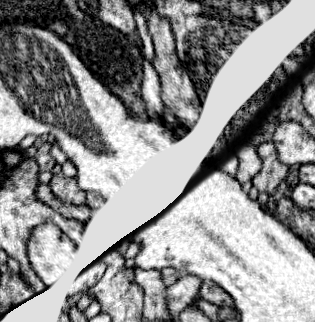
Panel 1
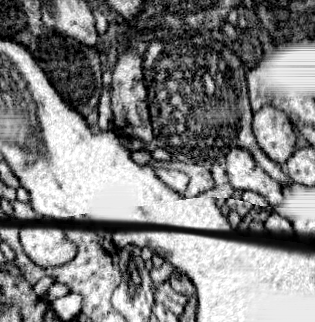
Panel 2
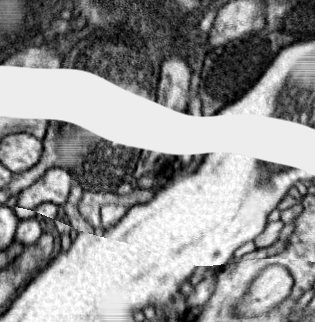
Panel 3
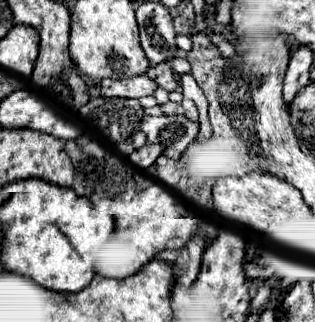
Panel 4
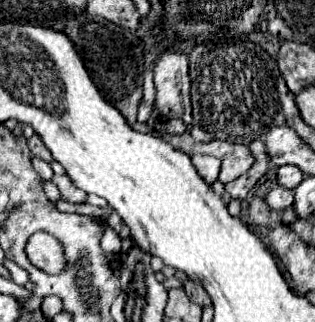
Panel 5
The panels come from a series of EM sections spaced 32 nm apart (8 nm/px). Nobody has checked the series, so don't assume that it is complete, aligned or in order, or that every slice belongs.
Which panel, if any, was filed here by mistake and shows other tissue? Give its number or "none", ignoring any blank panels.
4

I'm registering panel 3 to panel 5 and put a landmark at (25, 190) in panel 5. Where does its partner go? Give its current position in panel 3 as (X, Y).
(308, 233)

